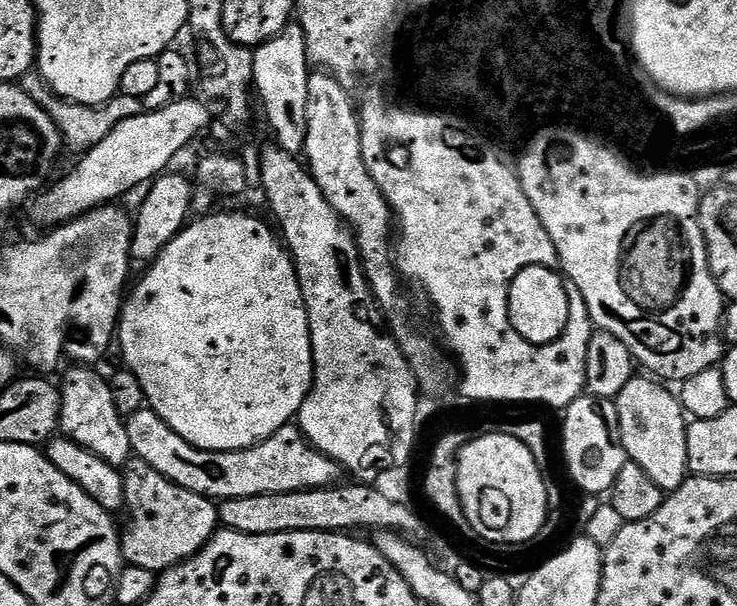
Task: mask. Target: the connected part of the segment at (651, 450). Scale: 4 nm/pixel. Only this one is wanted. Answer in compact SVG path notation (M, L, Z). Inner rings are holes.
M633 378L614 397L618 430L629 461L642 466L642 470L646 470L646 474L665 494L671 494L678 491L690 476L686 454L689 421L679 399L673 393L671 396L663 383L647 379Z

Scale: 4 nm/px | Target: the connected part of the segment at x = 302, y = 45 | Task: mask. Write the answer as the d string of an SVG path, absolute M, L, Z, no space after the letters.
M290 22L274 38L259 45L252 53L252 83L255 95L264 103L264 116L276 135L275 143L293 154L304 151L306 142L306 90L310 65L306 38L299 22Z

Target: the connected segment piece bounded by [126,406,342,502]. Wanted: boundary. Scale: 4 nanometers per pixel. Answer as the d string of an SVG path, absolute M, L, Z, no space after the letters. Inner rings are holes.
M145 406L132 416L127 417L130 446L135 459L146 462L158 474L162 474L170 482L182 486L186 490L206 496L213 501L229 500L230 498L250 498L258 494L278 494L279 492L297 492L311 488L331 488L341 479L342 469L329 456L323 456L319 450L313 448L304 439L304 433L295 423L282 426L270 438L253 448L243 448L237 452L204 452L186 442L177 432L170 430L170 426L160 415Z

